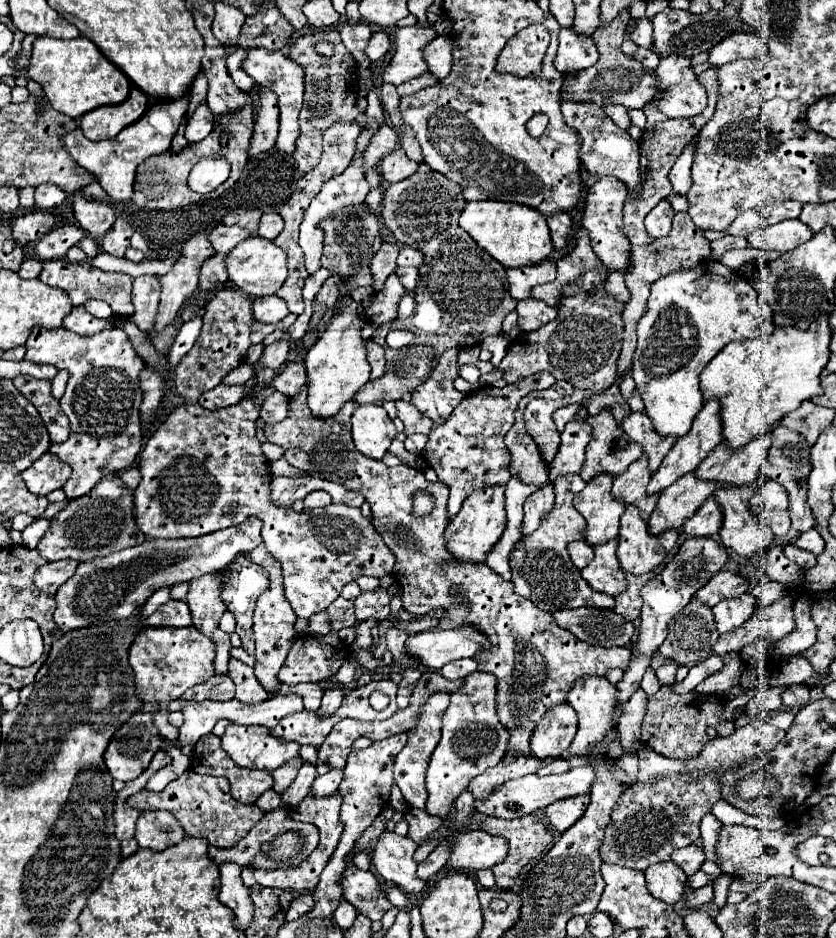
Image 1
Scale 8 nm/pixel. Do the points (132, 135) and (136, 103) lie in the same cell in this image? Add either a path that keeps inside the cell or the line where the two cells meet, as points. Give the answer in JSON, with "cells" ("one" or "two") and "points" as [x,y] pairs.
{"cells":"two","points":[[78,127],[80,127],[83,134],[89,140],[113,139],[123,128],[130,126],[133,122],[137,122],[148,110],[150,104]]}

